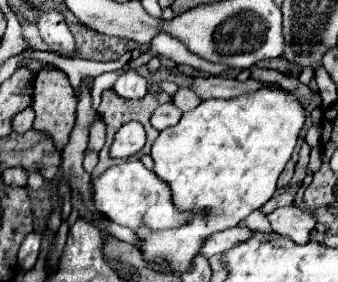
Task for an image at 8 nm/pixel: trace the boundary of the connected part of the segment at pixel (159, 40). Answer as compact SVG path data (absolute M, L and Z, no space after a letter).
M159 33L151 40L151 52L141 54L135 60L135 66L147 64L155 54L163 54L163 56L171 58L175 64L189 64L189 66L197 68L197 70L205 70L205 73L215 76L229 70L229 67L227 68L224 63L207 62L207 60L191 54L189 50L183 48L183 44L177 38L173 38L173 36L166 33Z

